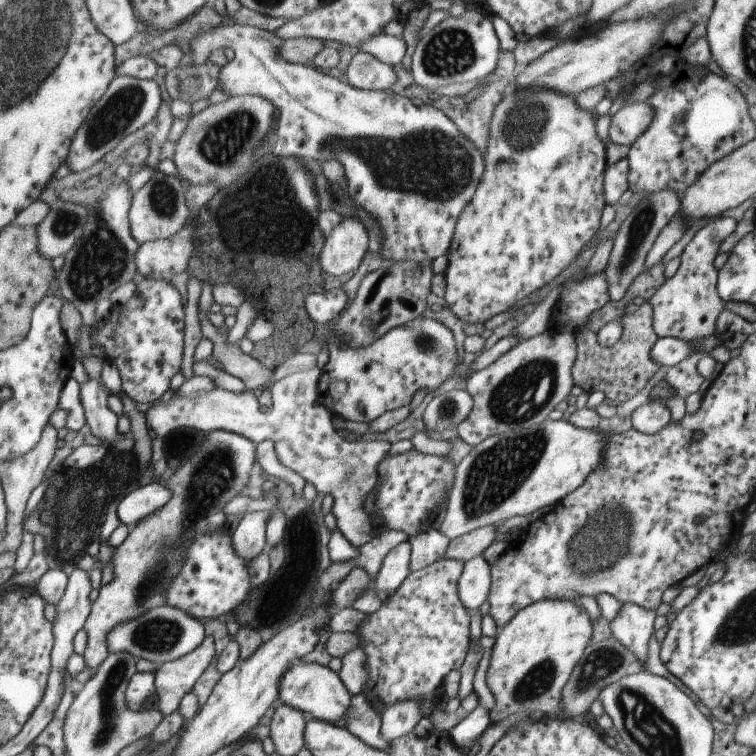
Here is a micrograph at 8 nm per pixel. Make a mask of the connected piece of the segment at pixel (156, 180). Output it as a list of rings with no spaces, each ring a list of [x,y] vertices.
[[[156,170],[152,178],[133,194],[129,225],[132,236],[140,245],[148,241],[169,239],[171,236],[183,233],[189,218],[189,206],[185,196],[186,190],[180,178],[176,175],[166,175],[159,170]]]

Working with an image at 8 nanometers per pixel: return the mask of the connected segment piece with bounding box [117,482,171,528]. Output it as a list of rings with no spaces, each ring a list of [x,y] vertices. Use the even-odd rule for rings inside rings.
[[[150,483],[128,493],[120,502],[117,516],[122,524],[133,527],[139,520],[157,511],[168,502],[171,492],[162,483]]]

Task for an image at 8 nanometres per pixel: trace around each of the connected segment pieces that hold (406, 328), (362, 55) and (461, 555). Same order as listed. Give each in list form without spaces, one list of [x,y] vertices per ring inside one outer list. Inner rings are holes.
[[[423,314],[409,323],[391,328],[387,333],[377,338],[372,344],[365,347],[340,347],[338,342],[340,342],[340,340],[334,340],[327,348],[329,360],[323,367],[317,382],[318,400],[320,404],[332,413],[332,415],[338,415],[349,421],[371,423],[375,418],[382,416],[385,412],[408,406],[412,400],[412,396],[414,396],[414,393],[418,392],[418,390],[426,390],[428,394],[437,388],[443,388],[454,384],[454,380],[457,377],[454,370],[456,370],[456,366],[459,363],[459,354],[456,348],[457,342],[455,341],[454,333],[440,321],[434,320],[433,318],[426,318]]]
[[[360,50],[348,64],[345,78],[354,88],[369,91],[388,91],[398,80],[393,66]]]
[[[483,526],[468,534],[452,539],[444,557],[458,559],[466,564],[476,556],[482,555],[484,550],[495,542],[497,526]]]

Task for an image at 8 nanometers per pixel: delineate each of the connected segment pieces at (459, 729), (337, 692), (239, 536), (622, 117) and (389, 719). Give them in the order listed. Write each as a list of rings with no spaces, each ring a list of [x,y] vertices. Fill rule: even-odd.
[[[478,705],[472,712],[464,715],[463,720],[446,733],[459,748],[471,748],[477,737],[492,724],[489,710]]]
[[[296,659],[282,677],[279,686],[279,702],[300,709],[308,717],[322,719],[329,723],[342,724],[351,707],[354,695],[348,692],[338,673],[316,663],[304,663]]]
[[[268,511],[248,512],[230,533],[235,552],[246,561],[247,566],[253,558],[260,556],[268,548],[266,538],[268,517]]]
[[[628,101],[611,117],[610,142],[630,148],[635,140],[649,127],[654,109],[646,102]]]
[[[406,699],[388,708],[382,708],[381,734],[387,738],[388,742],[413,732],[414,727],[423,717],[422,704],[420,699],[417,701]]]

